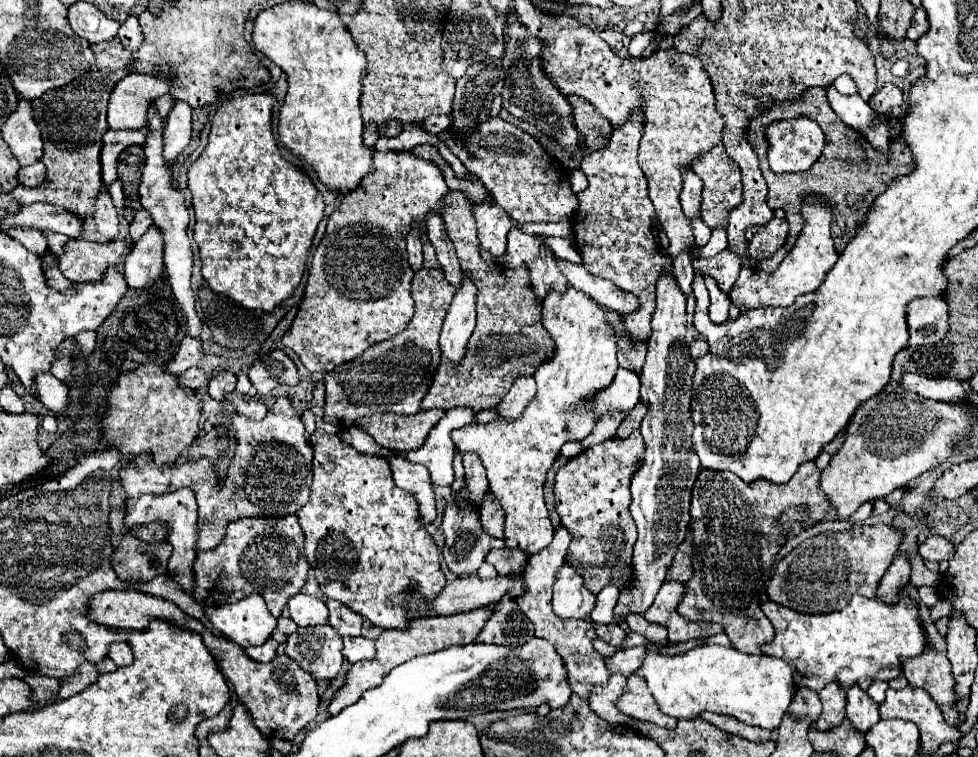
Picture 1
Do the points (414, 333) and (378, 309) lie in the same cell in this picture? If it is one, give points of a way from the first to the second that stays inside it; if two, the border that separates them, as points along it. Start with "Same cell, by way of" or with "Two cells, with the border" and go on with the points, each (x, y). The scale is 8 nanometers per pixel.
Two cells, with the border (379, 343), (383, 342), (383, 340), (393, 339), (393, 336), (405, 331), (407, 324), (409, 324), (414, 314), (413, 299)

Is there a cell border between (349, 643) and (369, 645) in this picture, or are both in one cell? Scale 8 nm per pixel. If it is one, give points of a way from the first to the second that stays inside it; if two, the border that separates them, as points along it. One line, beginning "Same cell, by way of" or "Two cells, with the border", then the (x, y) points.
Same cell, by way of (362, 650)

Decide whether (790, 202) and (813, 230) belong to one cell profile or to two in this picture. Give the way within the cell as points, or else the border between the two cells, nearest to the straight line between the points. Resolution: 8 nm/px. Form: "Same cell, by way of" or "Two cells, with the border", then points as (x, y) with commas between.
Two cells, with the border (793, 249), (805, 225), (802, 209), (803, 201), (808, 197), (821, 198), (826, 207), (831, 211), (832, 222), (830, 223), (830, 231), (835, 248)

